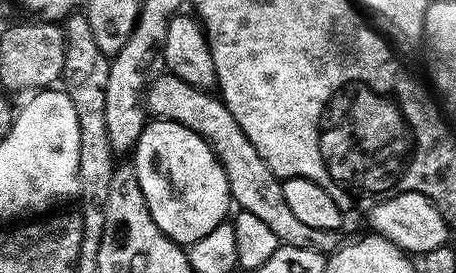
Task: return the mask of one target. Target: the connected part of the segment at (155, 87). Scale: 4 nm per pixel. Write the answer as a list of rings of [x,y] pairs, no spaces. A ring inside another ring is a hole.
[[[162,72],[162,75],[157,78],[158,75],[146,87],[144,105],[147,115],[167,122],[181,122],[192,132],[200,135],[214,149],[214,155],[217,156],[218,163],[222,165],[224,176],[228,180],[233,205],[238,210],[252,212],[252,216],[268,224],[268,228],[272,228],[273,234],[278,237],[279,243],[283,246],[319,250],[327,256],[338,249],[339,231],[308,228],[308,224],[300,224],[300,220],[292,216],[288,204],[284,204],[282,199],[282,182],[270,171],[268,164],[264,164],[260,152],[252,148],[252,140],[248,140],[240,124],[232,120],[232,112],[228,112],[221,97],[205,89],[189,86],[169,72]]]

